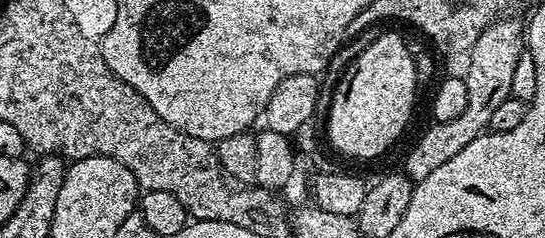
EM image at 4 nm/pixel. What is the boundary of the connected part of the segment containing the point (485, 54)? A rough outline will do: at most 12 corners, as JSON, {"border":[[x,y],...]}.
{"border":[[520,21],[492,22],[468,52],[466,108],[431,122],[406,157],[423,181],[489,128],[524,55]]}

